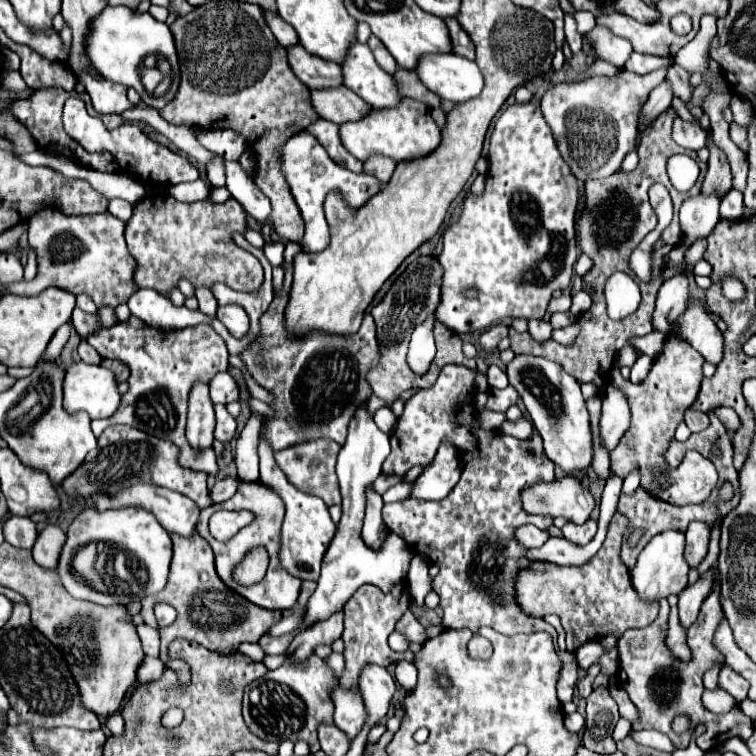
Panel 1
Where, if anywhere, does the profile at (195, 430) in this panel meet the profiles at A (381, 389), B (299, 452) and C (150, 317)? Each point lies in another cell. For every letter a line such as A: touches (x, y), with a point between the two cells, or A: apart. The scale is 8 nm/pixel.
A: apart
B: apart
C: apart

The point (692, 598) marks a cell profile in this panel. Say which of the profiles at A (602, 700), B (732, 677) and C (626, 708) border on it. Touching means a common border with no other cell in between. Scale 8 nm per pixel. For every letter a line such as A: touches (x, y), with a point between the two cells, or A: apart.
A: apart
B: apart
C: apart

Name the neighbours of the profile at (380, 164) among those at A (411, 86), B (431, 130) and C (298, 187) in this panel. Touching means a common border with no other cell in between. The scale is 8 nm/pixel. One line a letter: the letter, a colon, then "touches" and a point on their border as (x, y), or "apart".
A: apart
B: touches (381, 154)
C: touches (374, 176)

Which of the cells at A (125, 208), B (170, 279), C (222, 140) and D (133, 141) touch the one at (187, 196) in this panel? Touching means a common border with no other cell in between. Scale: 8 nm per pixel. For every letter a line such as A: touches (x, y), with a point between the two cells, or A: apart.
A: apart
B: touches (183, 201)
C: apart
D: touches (183, 181)

